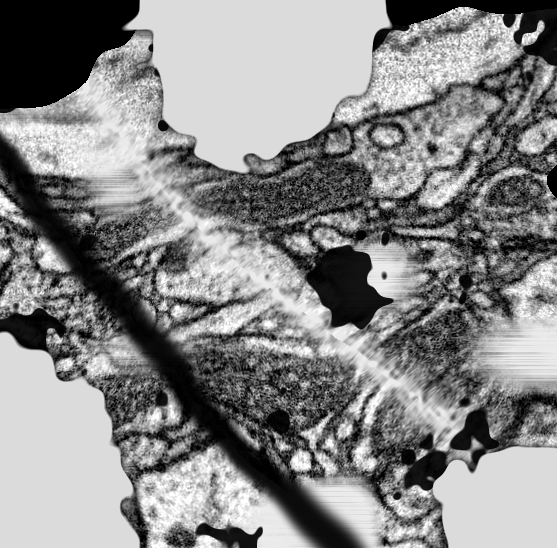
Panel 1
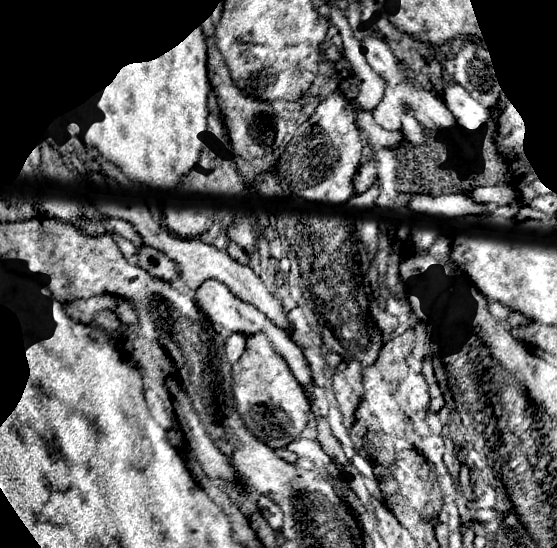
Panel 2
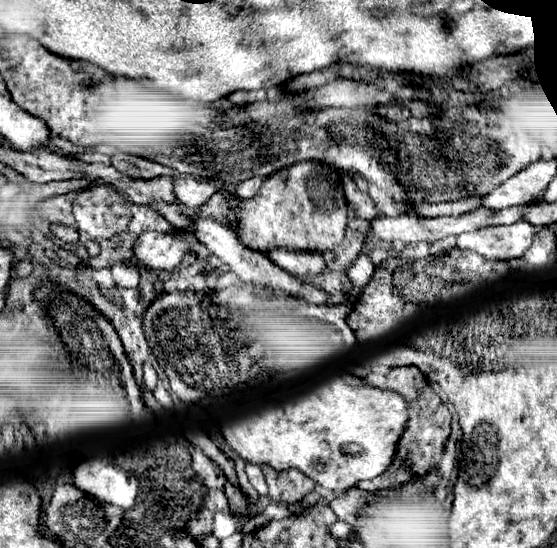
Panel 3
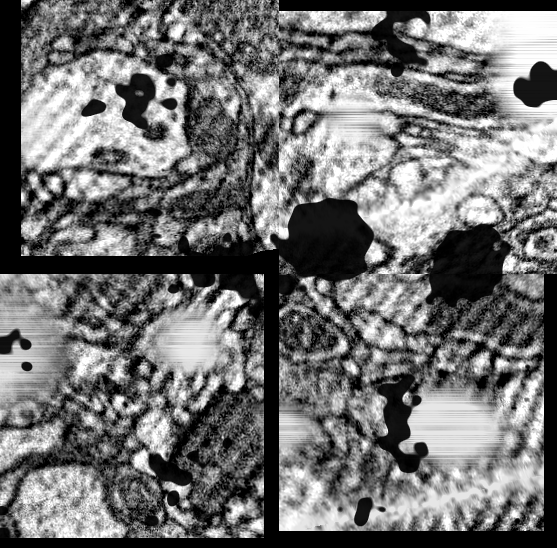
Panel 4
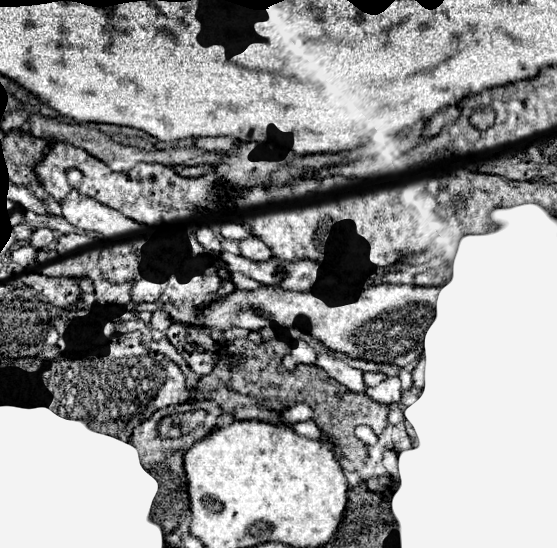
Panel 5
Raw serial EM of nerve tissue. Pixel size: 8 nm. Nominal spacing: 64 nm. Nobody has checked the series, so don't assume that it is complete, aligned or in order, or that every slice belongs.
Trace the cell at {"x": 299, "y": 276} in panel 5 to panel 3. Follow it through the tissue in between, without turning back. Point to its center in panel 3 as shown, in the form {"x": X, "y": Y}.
{"x": 255, "y": 271}

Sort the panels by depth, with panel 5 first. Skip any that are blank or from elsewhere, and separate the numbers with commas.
5, 4, 1, 3, 2

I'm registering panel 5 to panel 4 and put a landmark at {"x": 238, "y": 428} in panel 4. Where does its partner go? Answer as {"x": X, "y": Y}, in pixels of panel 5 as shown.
{"x": 367, "y": 511}

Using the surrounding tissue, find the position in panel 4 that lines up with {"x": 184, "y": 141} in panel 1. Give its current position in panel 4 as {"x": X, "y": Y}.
{"x": 351, "y": 22}

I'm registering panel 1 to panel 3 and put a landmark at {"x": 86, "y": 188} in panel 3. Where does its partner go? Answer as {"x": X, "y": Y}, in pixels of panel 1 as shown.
{"x": 395, "y": 236}

